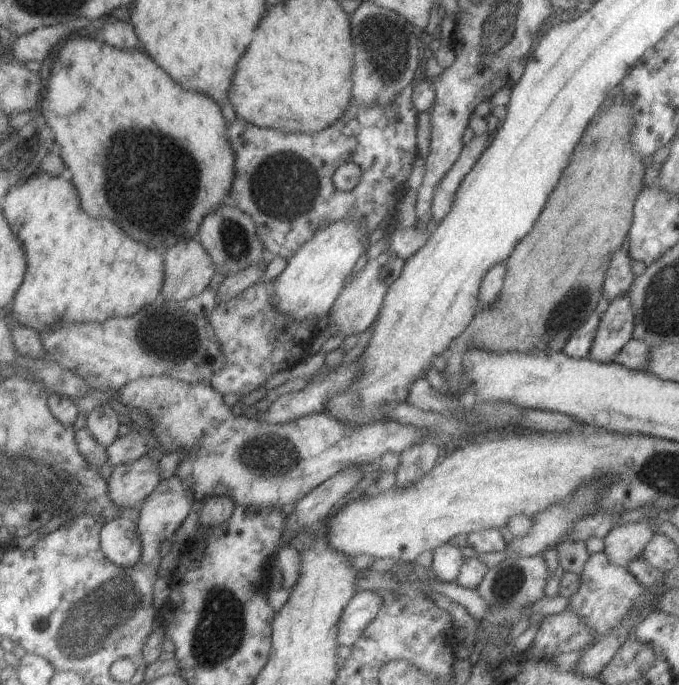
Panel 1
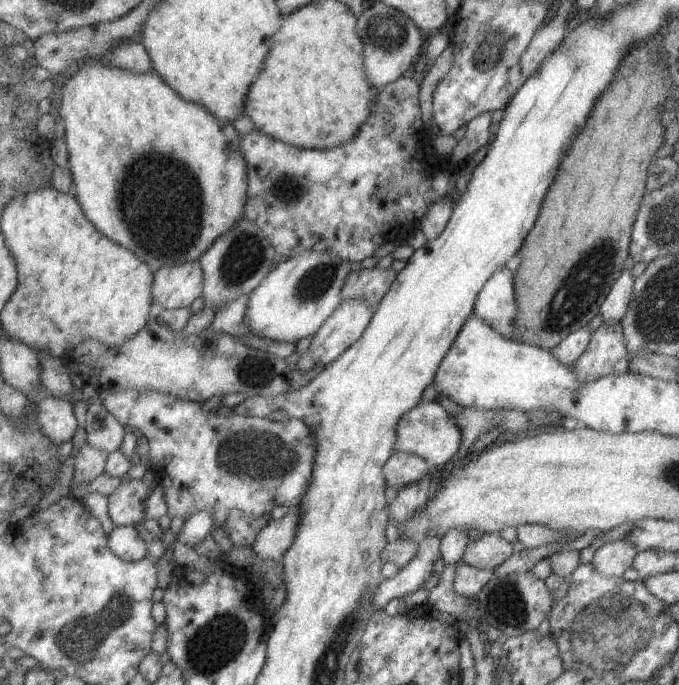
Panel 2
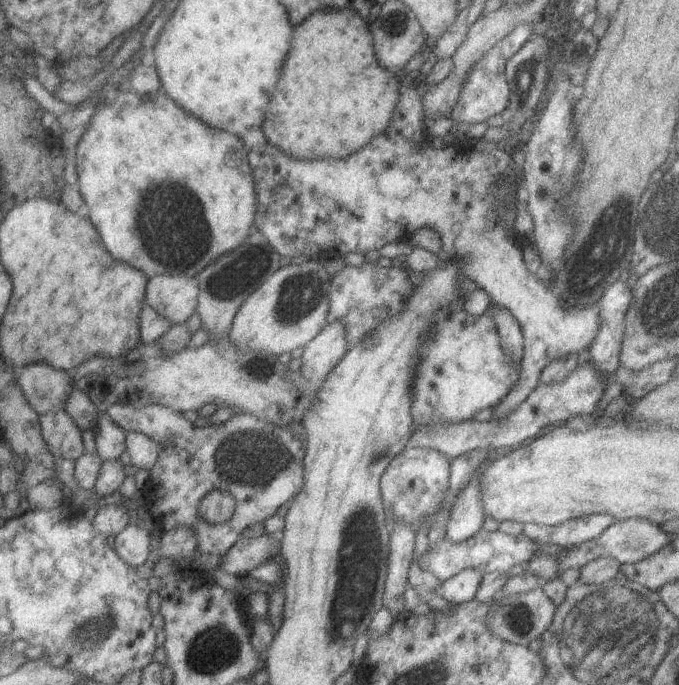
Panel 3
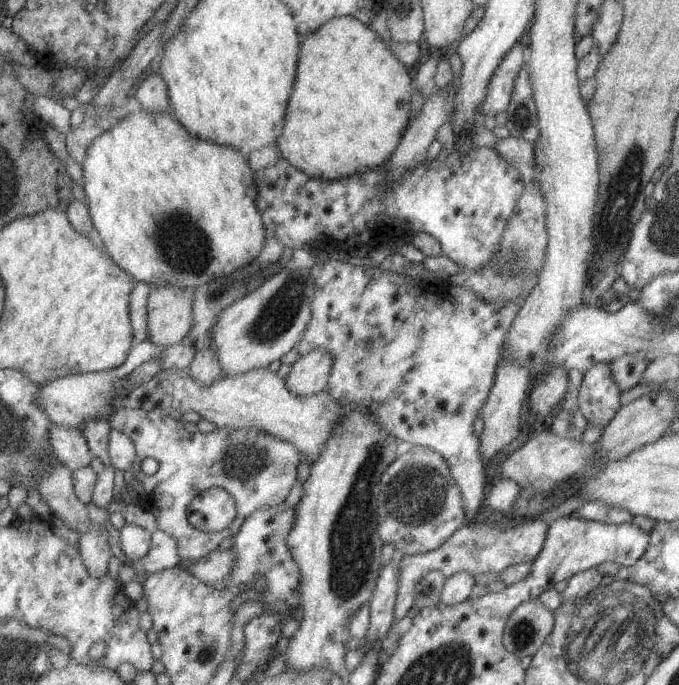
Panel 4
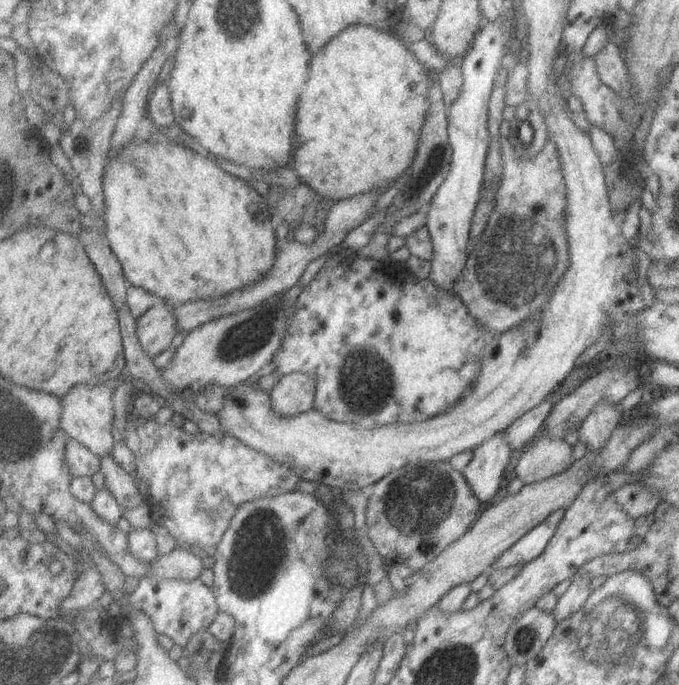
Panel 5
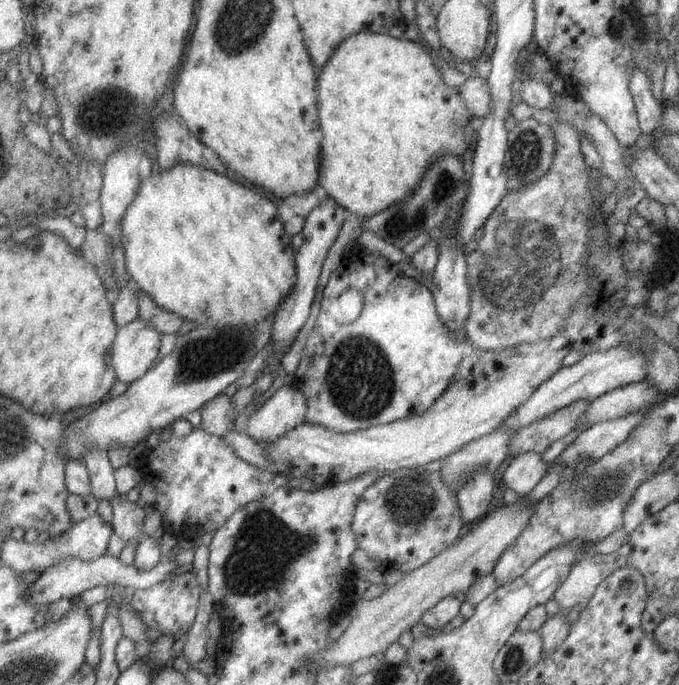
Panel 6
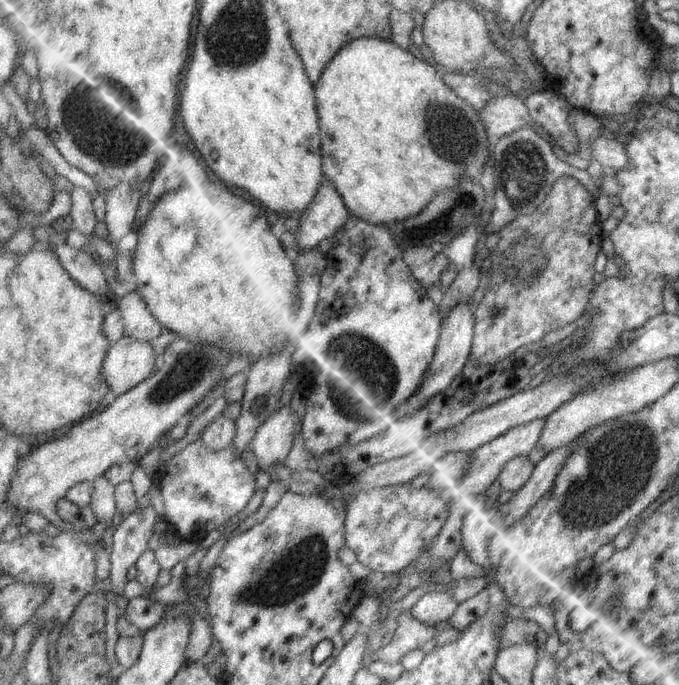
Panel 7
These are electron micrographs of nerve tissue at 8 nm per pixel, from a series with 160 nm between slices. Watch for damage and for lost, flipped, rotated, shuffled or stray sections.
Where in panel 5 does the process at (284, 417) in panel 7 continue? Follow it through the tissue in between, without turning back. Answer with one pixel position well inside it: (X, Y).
(294, 394)

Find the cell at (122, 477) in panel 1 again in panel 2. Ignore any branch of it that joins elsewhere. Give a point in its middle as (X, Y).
(128, 503)

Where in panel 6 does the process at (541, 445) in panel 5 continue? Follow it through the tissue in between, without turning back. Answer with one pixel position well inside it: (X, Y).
(524, 473)

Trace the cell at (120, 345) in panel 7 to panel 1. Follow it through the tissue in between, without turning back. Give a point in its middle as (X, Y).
(189, 268)

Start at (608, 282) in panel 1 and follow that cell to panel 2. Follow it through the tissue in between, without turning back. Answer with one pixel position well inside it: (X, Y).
(613, 308)

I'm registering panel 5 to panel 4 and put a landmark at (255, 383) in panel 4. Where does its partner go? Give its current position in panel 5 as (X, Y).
(252, 384)

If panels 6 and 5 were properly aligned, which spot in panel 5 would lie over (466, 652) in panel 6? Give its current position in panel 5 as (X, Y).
(472, 642)

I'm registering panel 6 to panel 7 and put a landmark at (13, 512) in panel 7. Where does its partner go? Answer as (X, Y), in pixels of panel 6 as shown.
(15, 510)

